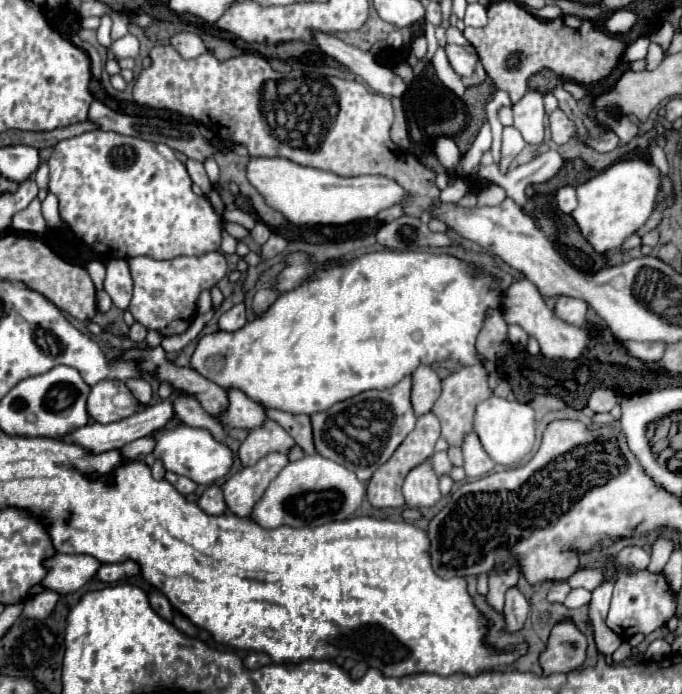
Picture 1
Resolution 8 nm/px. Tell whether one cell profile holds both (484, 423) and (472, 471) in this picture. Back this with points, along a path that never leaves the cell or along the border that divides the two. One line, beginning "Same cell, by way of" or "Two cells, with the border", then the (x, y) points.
Two cells, with the border (474, 430), (477, 432), (485, 451), (491, 456), (497, 467)

